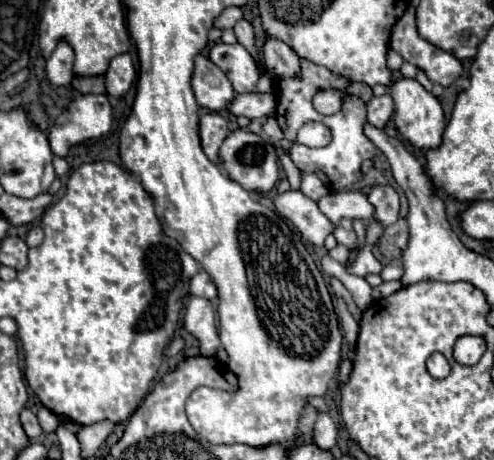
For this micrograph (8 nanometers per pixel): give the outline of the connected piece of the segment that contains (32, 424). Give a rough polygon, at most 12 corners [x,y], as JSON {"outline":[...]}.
{"outline":[[29,408],[19,420],[31,440],[41,436],[41,426]]}

